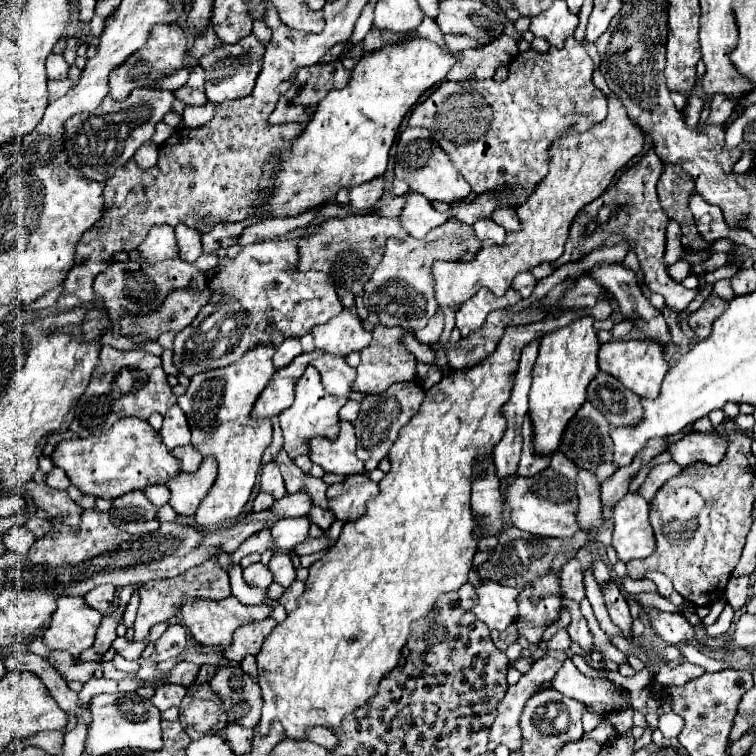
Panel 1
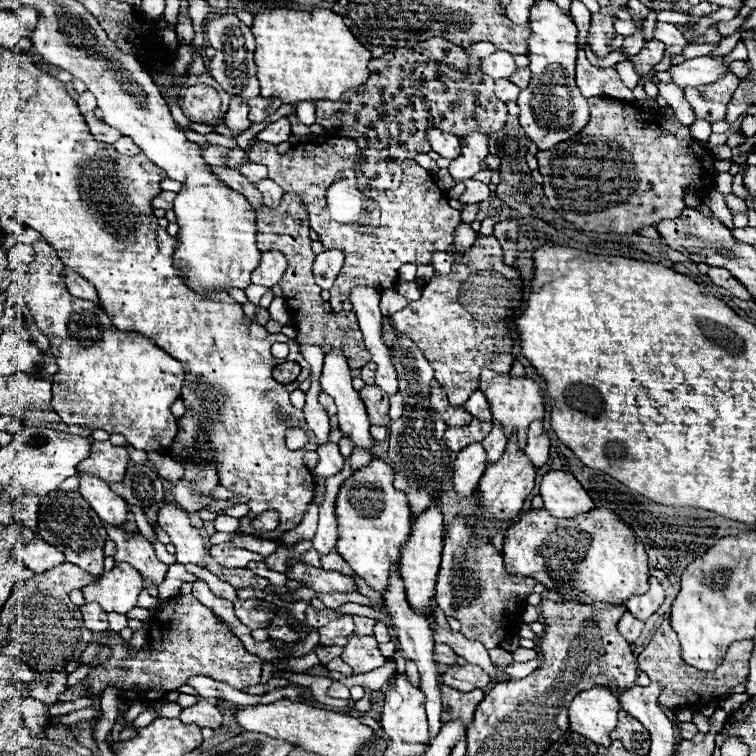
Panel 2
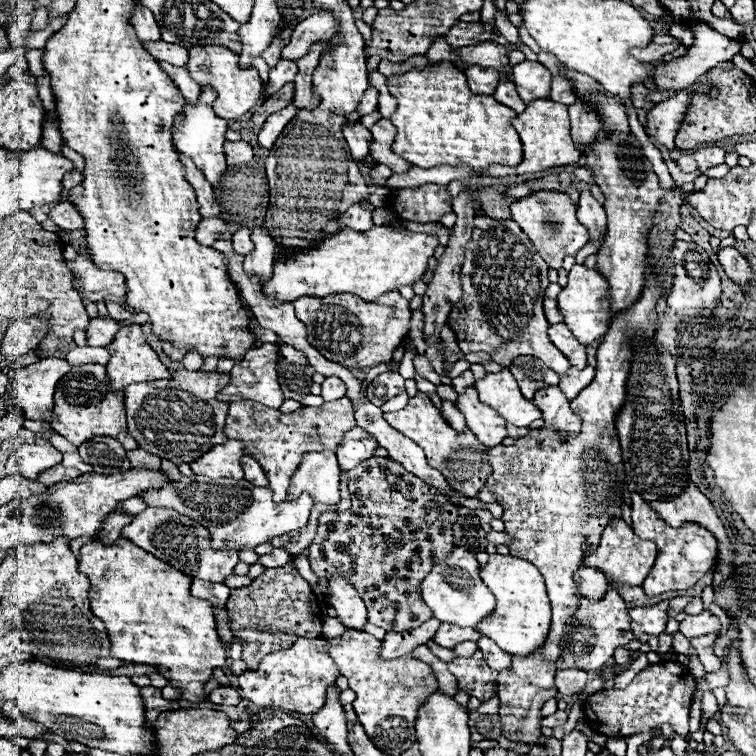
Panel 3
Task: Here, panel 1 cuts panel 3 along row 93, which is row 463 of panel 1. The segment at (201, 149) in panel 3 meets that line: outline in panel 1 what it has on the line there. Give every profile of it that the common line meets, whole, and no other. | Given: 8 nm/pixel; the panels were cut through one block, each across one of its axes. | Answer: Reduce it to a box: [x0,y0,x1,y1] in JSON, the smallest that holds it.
[166,458,216,518]

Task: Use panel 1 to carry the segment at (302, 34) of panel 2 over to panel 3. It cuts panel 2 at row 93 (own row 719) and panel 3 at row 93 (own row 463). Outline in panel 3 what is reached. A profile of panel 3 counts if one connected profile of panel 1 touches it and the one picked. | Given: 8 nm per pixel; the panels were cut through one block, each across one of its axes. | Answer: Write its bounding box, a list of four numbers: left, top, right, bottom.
[388,62,522,170]

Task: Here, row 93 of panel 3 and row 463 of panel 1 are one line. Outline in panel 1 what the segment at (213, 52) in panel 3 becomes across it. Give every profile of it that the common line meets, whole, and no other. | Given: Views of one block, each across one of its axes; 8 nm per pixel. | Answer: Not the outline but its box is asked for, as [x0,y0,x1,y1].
[178,346,276,532]

